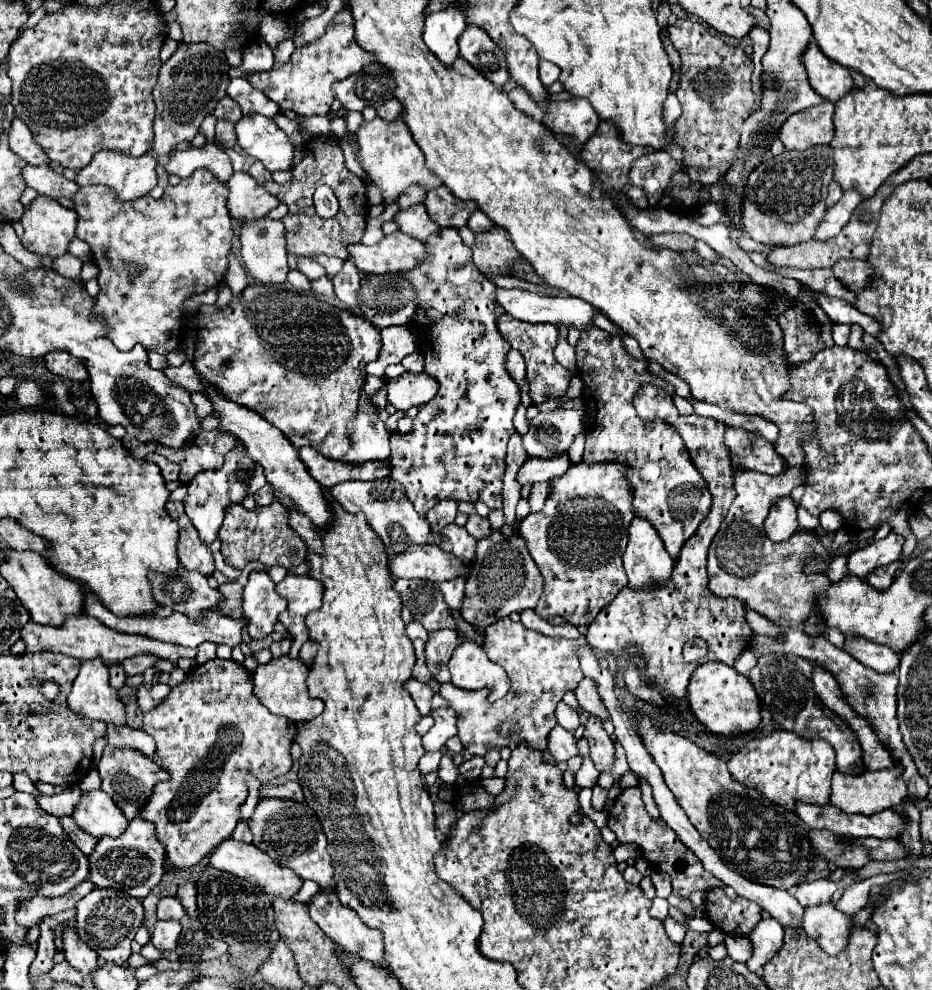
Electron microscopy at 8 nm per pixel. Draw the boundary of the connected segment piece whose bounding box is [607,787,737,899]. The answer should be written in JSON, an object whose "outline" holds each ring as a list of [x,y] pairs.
{"outline":[[[633,787],[633,789],[625,789],[613,803],[611,811],[609,811],[609,829],[617,835],[619,843],[633,843],[643,851],[643,857],[659,871],[665,871],[671,875],[671,883],[673,883],[673,893],[675,895],[691,895],[693,891],[711,891],[713,887],[721,887],[725,889],[725,893],[733,899],[737,897],[735,891],[727,885],[723,885],[717,877],[713,877],[711,873],[705,871],[705,867],[699,863],[699,857],[693,855],[693,851],[687,851],[687,847],[683,847],[683,843],[679,843],[679,837],[675,835],[675,831],[671,831],[671,827],[667,827],[665,823],[659,823],[655,819],[651,819],[651,815],[647,813],[643,801],[641,801],[641,789]]]}

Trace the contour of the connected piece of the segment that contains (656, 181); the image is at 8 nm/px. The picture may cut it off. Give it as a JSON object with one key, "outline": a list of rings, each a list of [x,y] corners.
{"outline":[[[653,151],[633,161],[629,181],[637,187],[641,187],[649,199],[649,205],[655,207],[671,181],[671,177],[681,171],[681,165],[665,153],[665,151]]]}

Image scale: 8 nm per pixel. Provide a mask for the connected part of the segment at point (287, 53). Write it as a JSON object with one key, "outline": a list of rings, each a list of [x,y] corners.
{"outline":[[[291,39],[283,41],[277,49],[275,49],[275,63],[287,63],[287,59],[291,57],[291,53],[295,51],[295,45]]]}

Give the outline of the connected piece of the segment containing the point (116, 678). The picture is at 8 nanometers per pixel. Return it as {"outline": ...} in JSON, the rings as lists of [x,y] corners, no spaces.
{"outline":[[[111,665],[109,667],[109,673],[111,673],[111,685],[115,689],[121,689],[125,685],[125,681],[127,681],[127,675],[125,675],[123,667],[121,665]]]}

